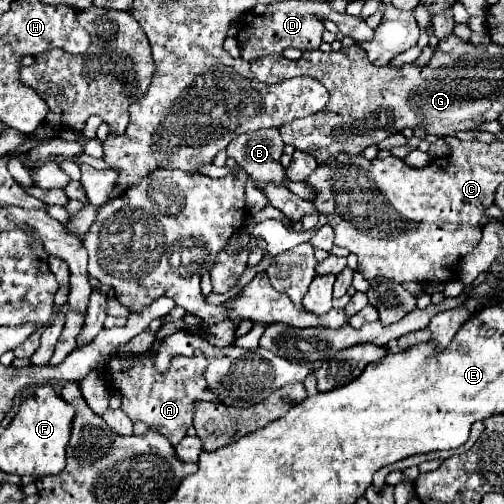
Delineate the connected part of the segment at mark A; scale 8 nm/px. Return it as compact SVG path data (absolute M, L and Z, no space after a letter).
M152 349L142 355L130 355L130 357L112 357L110 371L106 375L112 389L120 393L122 405L120 409L136 423L146 423L148 427L154 427L160 435L164 435L172 445L178 445L182 437L186 435L188 427L192 427L194 419L194 403L198 401L216 401L220 403L218 395L208 387L208 381L204 379L204 371L208 367L208 361L202 351L194 351L192 357L176 355L170 361L170 367L166 373L160 373L154 367L154 357L158 349Z

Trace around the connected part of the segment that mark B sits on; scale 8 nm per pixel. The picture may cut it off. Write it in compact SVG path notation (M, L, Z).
M260 129L256 133L244 133L226 147L232 157L254 181L256 189L264 189L268 183L284 185L286 169L280 165L284 141L278 129Z

